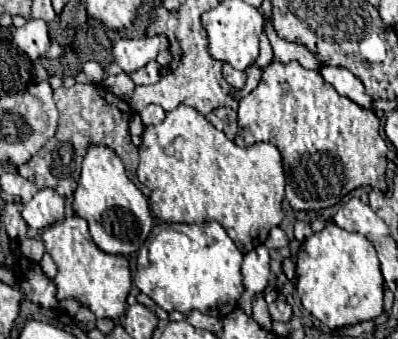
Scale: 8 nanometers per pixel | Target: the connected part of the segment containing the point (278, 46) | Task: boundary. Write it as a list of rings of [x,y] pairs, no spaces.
[[[272,24],[266,26],[266,34],[268,34],[268,40],[272,44],[272,50],[274,50],[274,60],[280,62],[280,64],[288,64],[292,60],[300,62],[304,68],[308,70],[320,70],[320,62],[316,60],[316,56],[312,52],[308,52],[306,48],[294,44],[294,42],[288,42],[288,40],[282,40],[276,36],[276,32],[272,30]]]

